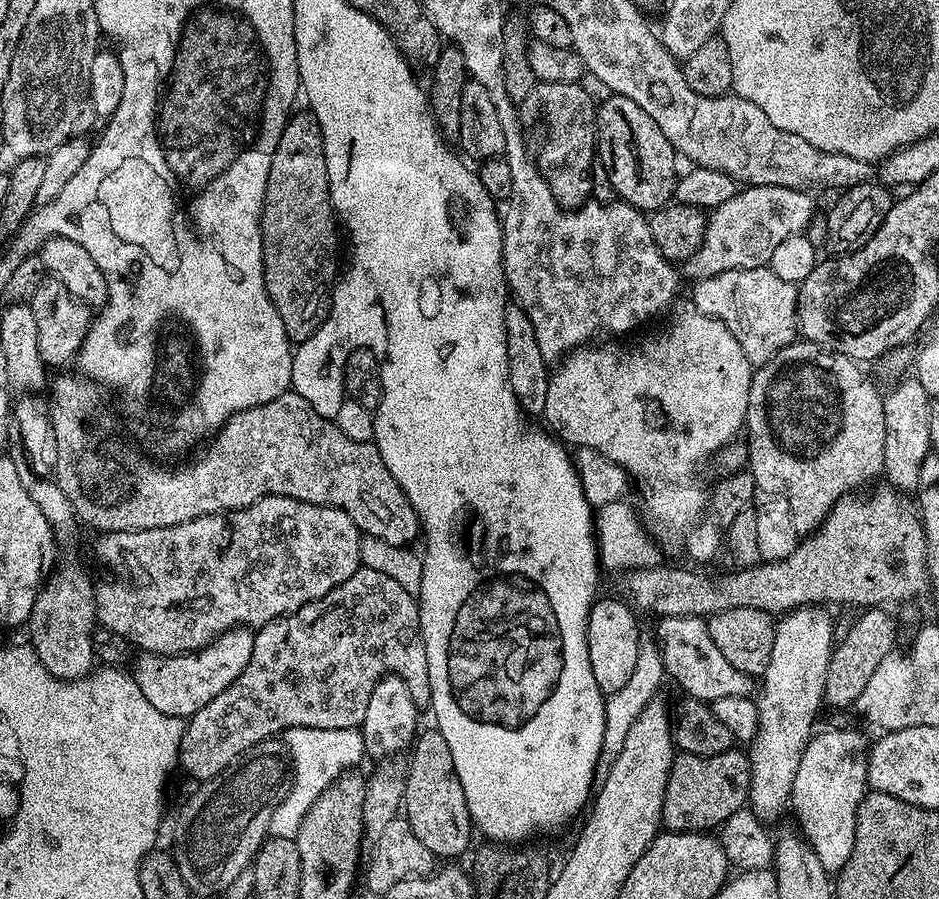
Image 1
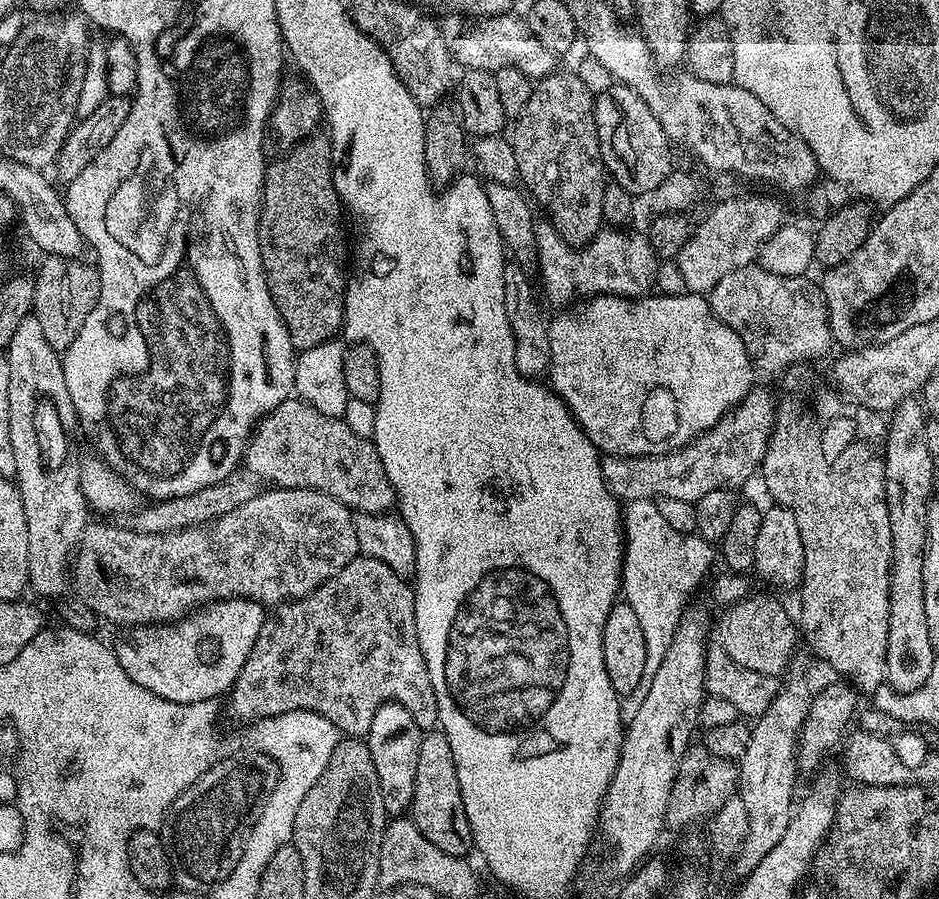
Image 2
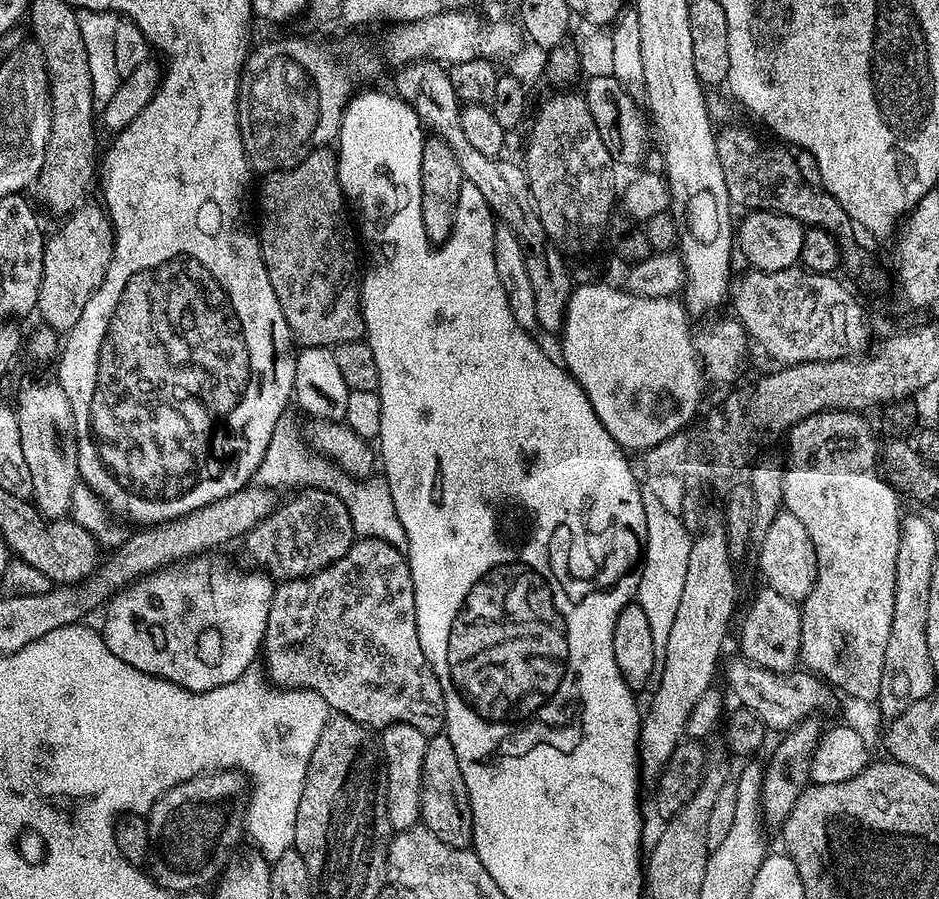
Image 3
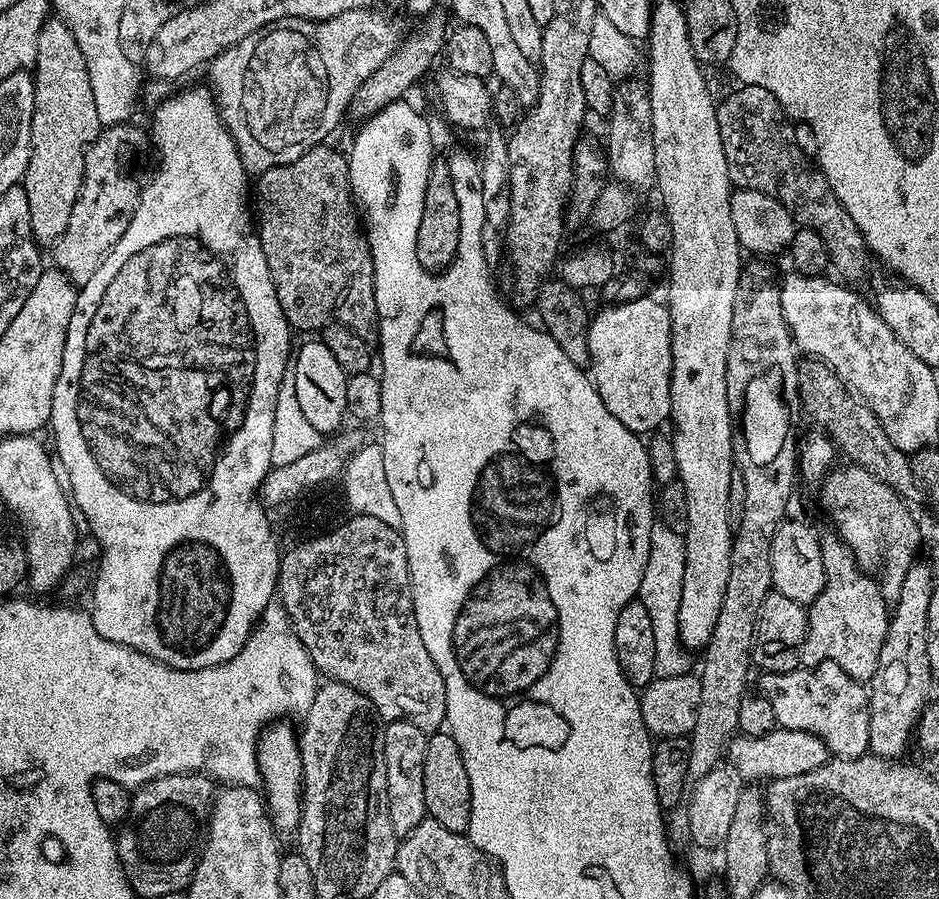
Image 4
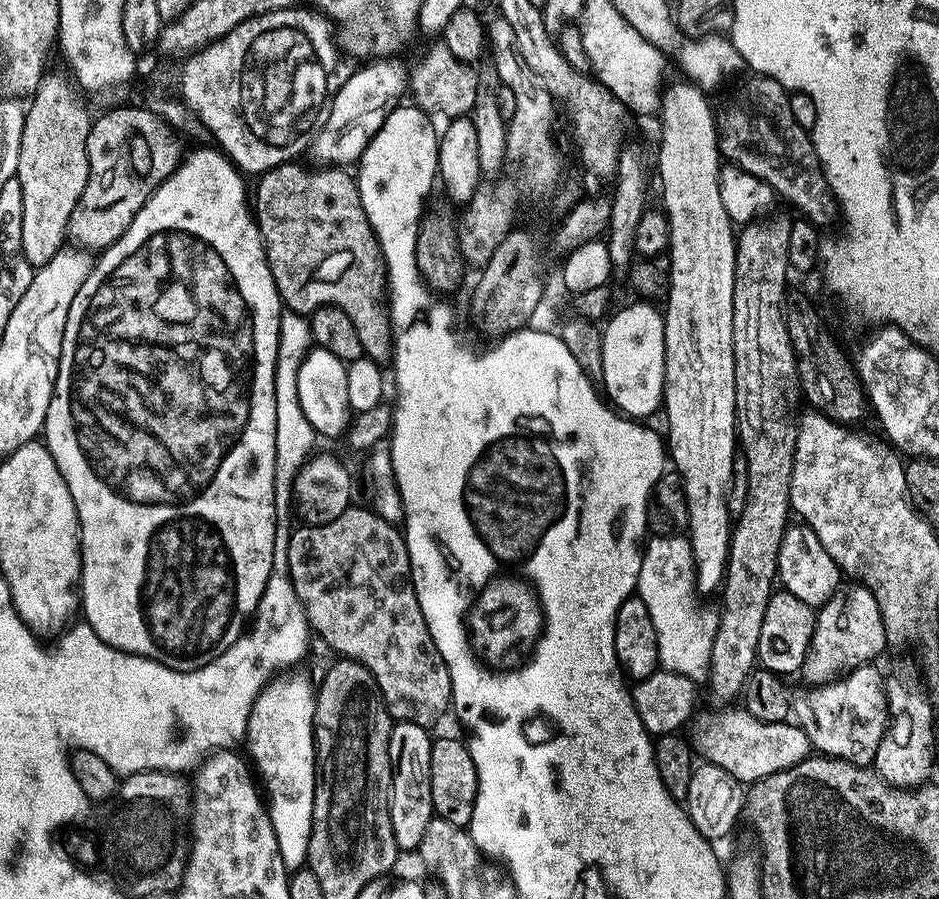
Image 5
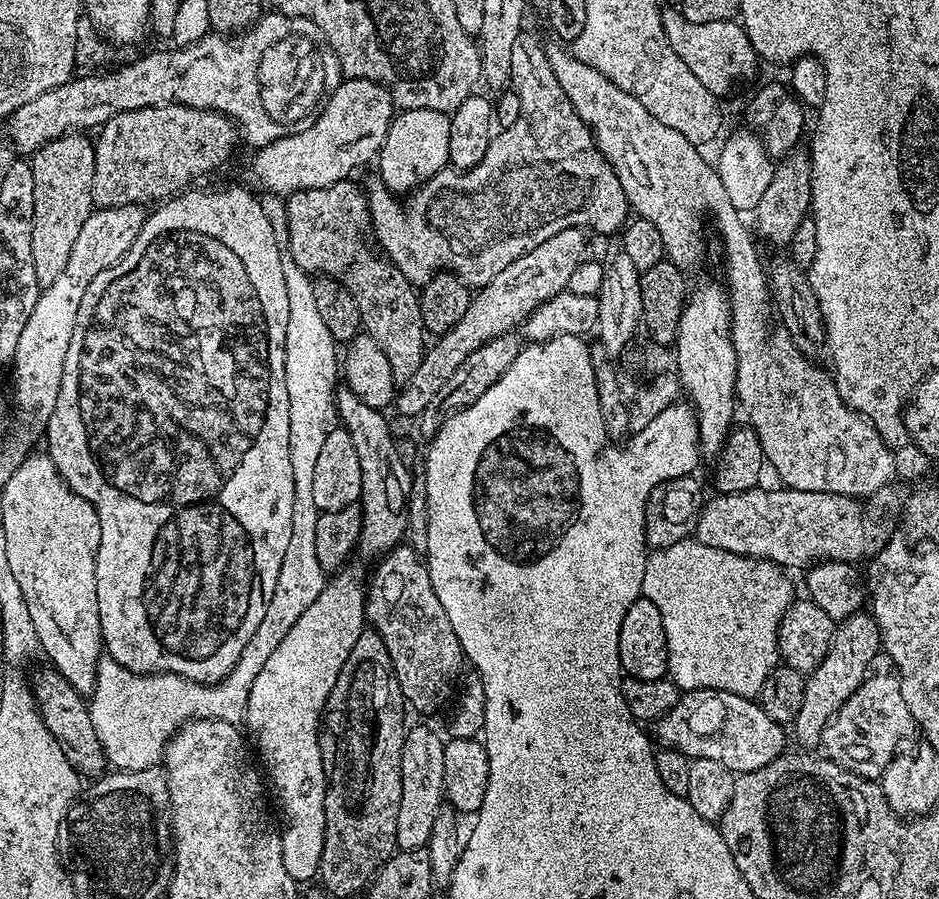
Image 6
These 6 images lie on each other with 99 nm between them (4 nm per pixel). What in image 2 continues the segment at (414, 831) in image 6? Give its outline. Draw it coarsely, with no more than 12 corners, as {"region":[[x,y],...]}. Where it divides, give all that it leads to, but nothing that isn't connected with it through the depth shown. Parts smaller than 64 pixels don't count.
{"region":[[378,706],[366,743],[389,817],[411,809],[424,735]]}

